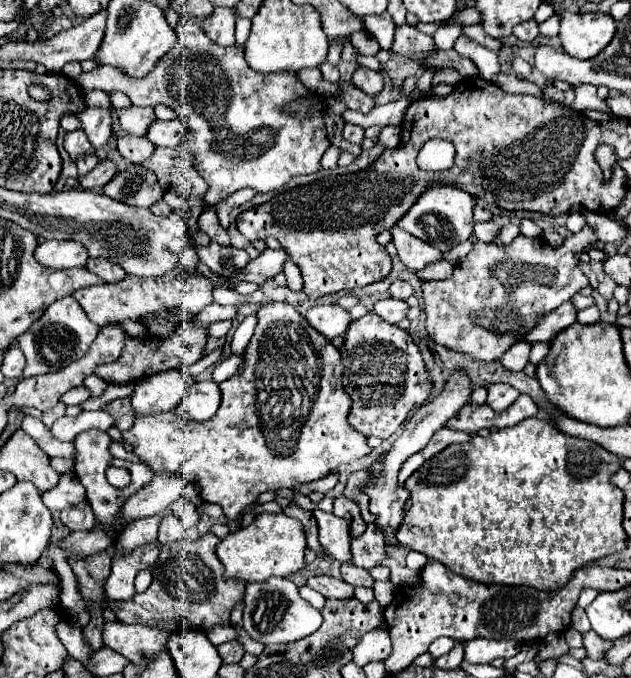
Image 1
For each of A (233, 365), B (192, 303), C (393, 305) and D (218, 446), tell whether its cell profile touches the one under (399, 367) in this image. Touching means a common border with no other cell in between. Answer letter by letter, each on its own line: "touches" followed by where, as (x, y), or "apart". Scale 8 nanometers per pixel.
A: apart
B: apart
C: touches (383, 319)
D: touches (349, 398)

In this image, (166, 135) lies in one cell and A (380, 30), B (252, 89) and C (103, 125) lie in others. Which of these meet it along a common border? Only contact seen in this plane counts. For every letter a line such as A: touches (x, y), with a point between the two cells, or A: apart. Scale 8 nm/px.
A: apart
B: touches (184, 127)
C: apart

